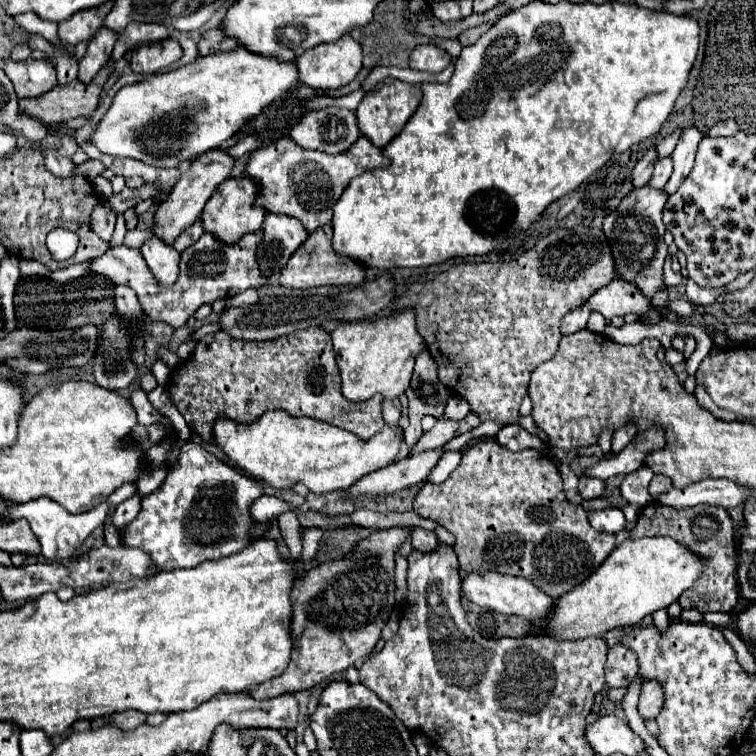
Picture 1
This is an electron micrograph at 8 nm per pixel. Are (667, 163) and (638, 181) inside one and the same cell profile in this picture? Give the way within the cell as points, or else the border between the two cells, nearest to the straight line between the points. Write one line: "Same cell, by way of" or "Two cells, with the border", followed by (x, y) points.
Two cells, with the border (648, 185), (649, 180), (651, 179), (651, 176), (654, 172), (655, 164), (657, 163), (657, 160), (659, 160), (660, 157)

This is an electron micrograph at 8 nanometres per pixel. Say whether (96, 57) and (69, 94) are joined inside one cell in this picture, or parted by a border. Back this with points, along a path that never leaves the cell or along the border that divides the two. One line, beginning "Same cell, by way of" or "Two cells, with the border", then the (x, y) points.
Two cells, with the border (78, 77), (85, 84), (88, 84), (99, 73), (99, 70), (111, 59)

